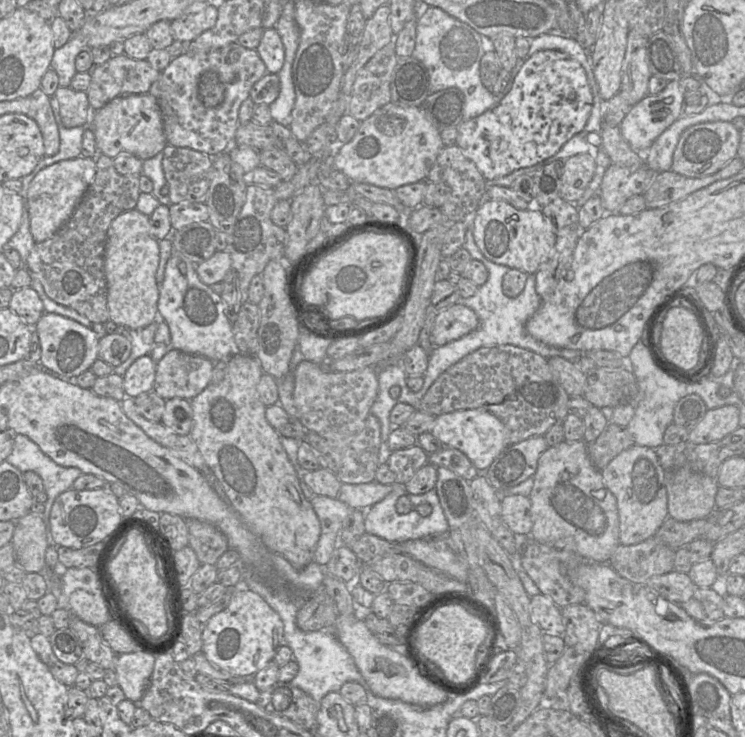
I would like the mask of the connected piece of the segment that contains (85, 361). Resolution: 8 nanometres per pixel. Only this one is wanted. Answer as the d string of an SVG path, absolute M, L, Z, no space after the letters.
M44 313L33 326L38 333L41 345L40 363L45 370L60 378L76 378L90 370L98 359L99 340L92 329L55 313Z

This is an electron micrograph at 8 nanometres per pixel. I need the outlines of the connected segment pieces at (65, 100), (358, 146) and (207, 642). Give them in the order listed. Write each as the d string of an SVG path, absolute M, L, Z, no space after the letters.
M59 86L53 96L59 103L61 122L64 127L89 127L91 107L86 92Z
M389 102L361 121L359 129L348 143L337 146L334 163L352 183L366 183L394 191L400 186L426 180L442 147L440 131L427 120L420 106Z
M240 581L228 606L204 624L201 652L221 671L233 676L252 678L273 661L283 645L284 626L279 615L260 595L242 586Z

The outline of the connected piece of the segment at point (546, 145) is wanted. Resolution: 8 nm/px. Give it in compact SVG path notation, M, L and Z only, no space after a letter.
M541 50L525 61L511 89L496 105L474 118L463 120L457 126L456 145L475 163L486 180L493 180L555 155L566 142L584 129L592 107L593 96L581 64L566 53Z

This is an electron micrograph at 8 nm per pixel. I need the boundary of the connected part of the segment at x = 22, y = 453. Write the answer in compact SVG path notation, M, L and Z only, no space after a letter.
M22 434L15 436L12 452L6 461L22 473L33 471L41 477L48 497L42 518L50 538L49 517L53 503L60 494L72 488L74 481L82 475L81 470L58 465Z

